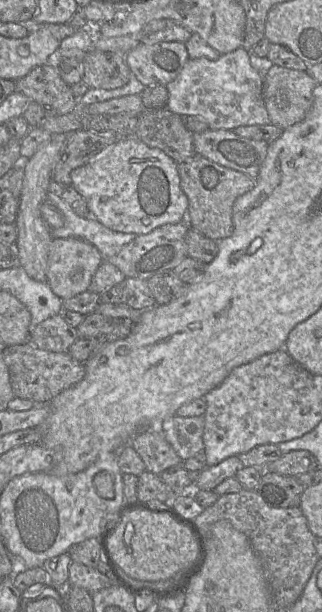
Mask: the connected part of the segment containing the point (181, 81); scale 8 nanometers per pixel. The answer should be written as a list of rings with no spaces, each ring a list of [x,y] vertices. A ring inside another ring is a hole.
[[[242,47],[221,54],[216,60],[189,59],[178,76],[168,84],[166,108],[179,115],[199,116],[211,129],[234,130],[243,125],[270,123],[262,95],[264,77],[250,63],[250,52]]]

